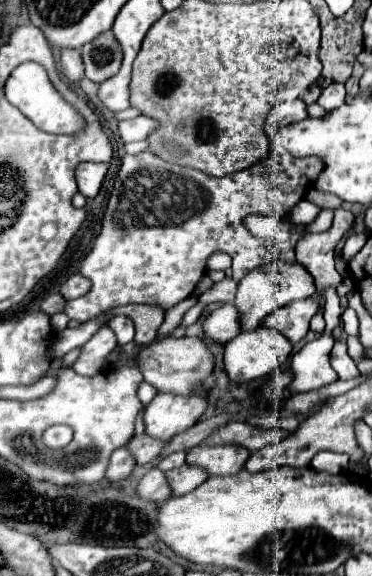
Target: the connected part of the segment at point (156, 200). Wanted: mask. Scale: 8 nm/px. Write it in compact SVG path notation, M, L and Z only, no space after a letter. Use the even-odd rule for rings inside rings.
M304 101L278 103L266 121L266 133L274 133L270 157L226 177L212 177L192 167L162 161L152 151L126 155L120 167L122 175L118 173L114 193L104 213L102 231L96 237L92 251L82 261L84 267L80 273L92 281L92 289L84 297L68 301L64 313L70 319L86 323L90 317L96 317L110 307L128 303L170 309L192 295L206 273L206 261L214 251L230 253L234 259L234 281L240 281L252 269L278 259L274 243L252 237L242 219L248 213L272 213L284 218L287 203L289 212L314 187L324 169L322 159L296 159L286 153L278 135L282 127L306 117L308 109Z

